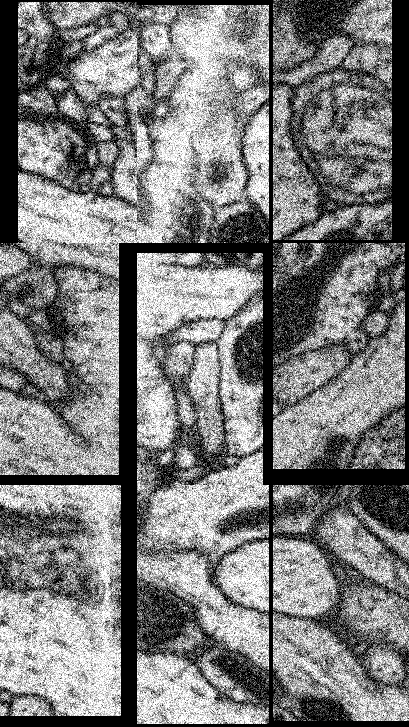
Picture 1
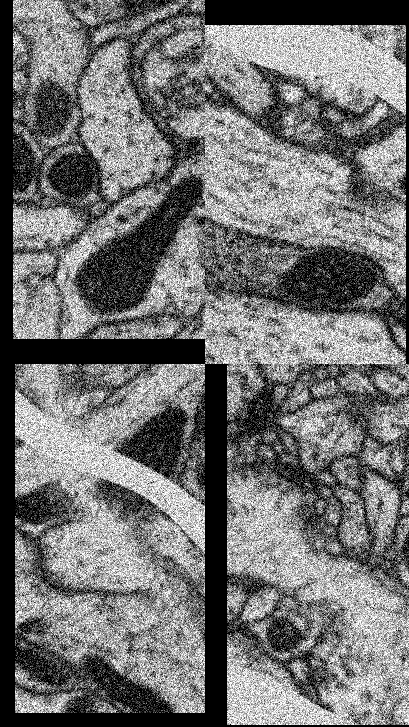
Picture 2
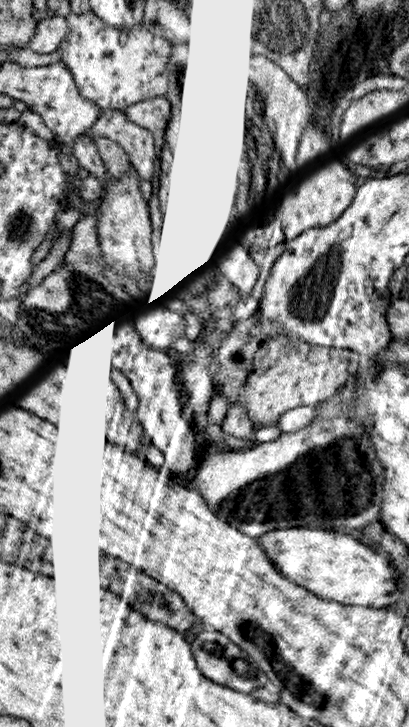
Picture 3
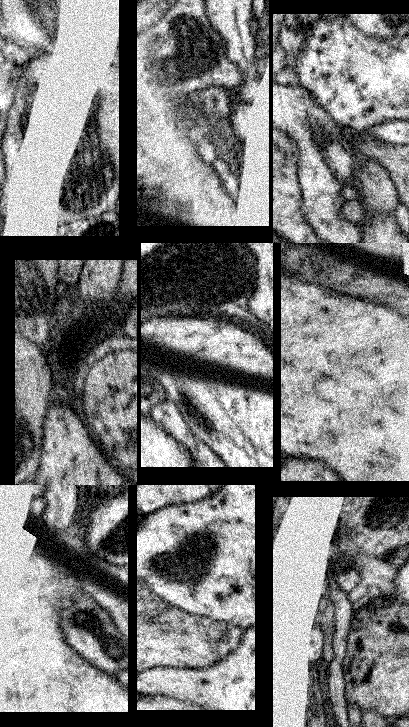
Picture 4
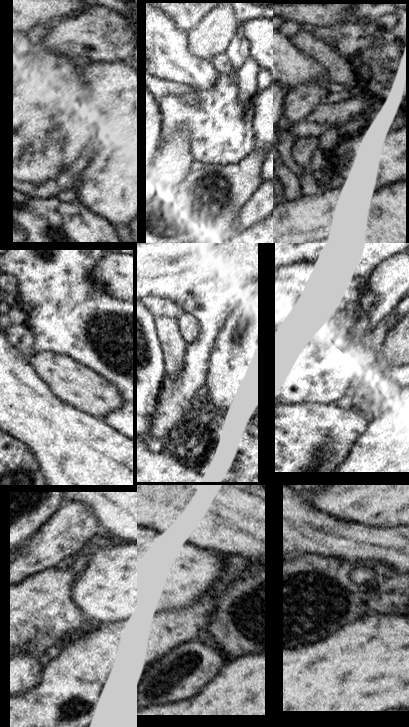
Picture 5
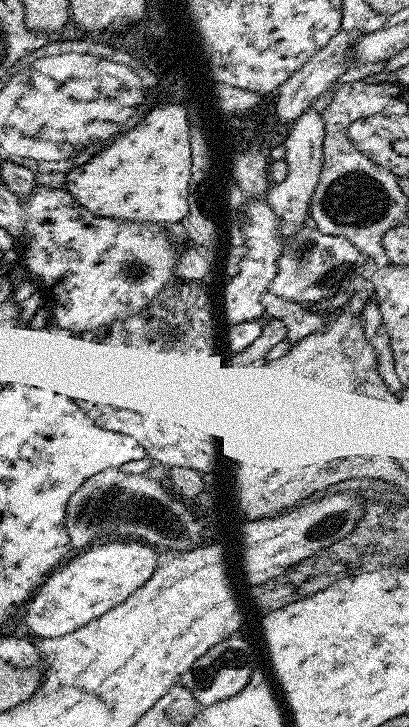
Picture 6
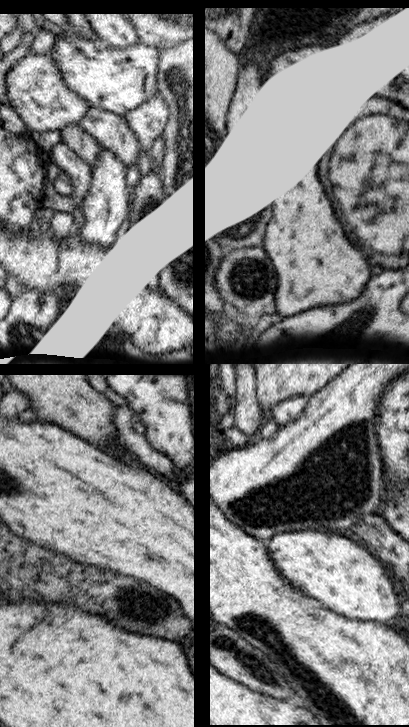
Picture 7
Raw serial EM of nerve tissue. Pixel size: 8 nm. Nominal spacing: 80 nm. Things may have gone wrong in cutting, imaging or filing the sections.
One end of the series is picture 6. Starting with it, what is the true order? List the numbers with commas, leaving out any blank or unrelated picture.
6, 4, 3, 7, 2, 1, 5

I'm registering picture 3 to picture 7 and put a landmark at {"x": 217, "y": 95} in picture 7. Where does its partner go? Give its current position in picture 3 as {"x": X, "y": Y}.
{"x": 284, "y": 125}

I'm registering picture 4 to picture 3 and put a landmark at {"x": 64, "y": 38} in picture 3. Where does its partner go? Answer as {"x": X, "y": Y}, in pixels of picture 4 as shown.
{"x": 314, "y": 57}

